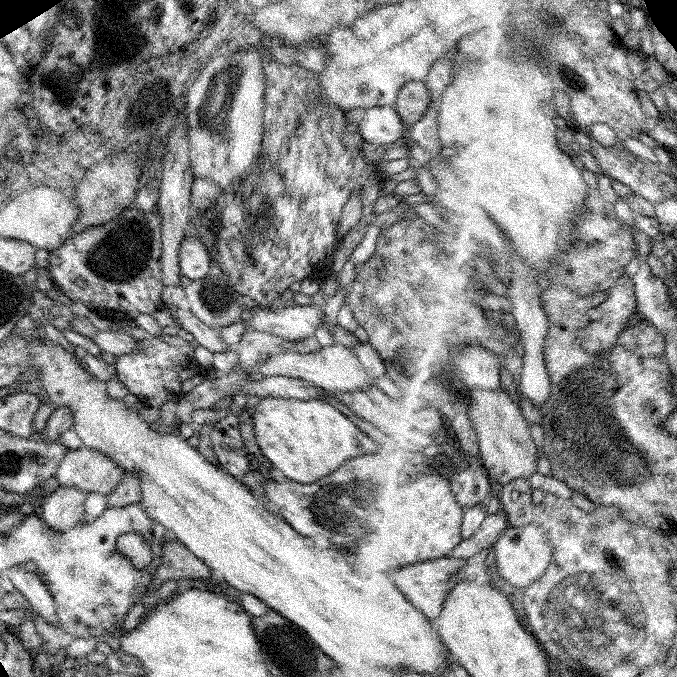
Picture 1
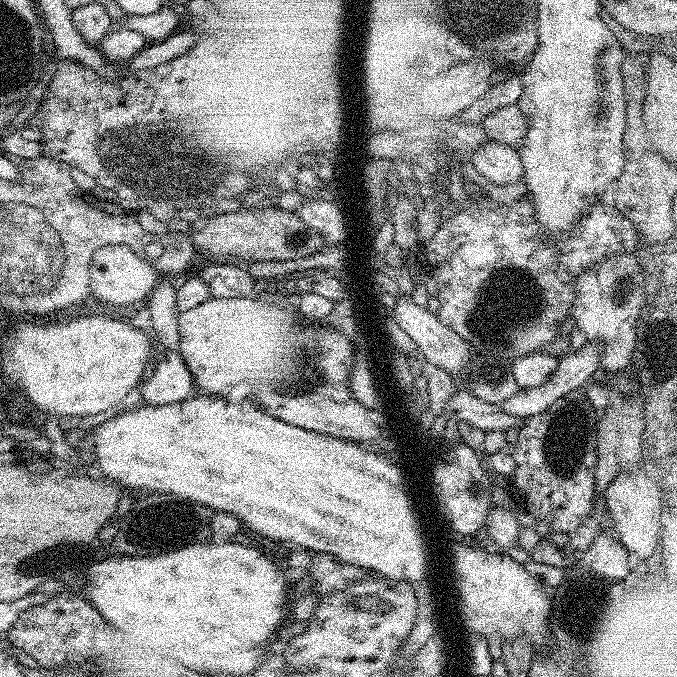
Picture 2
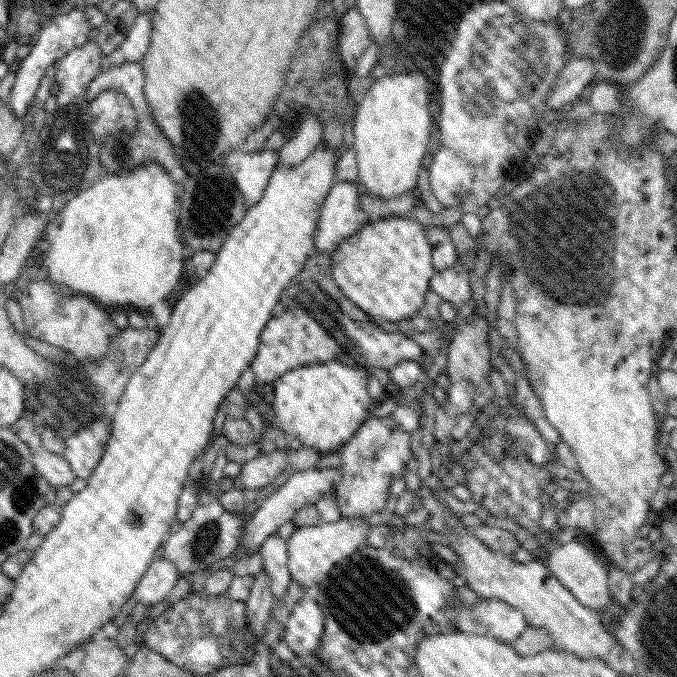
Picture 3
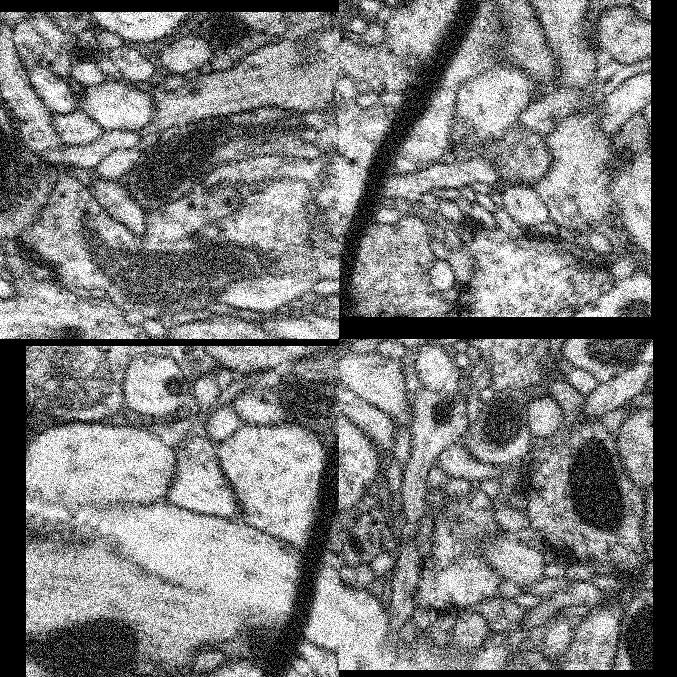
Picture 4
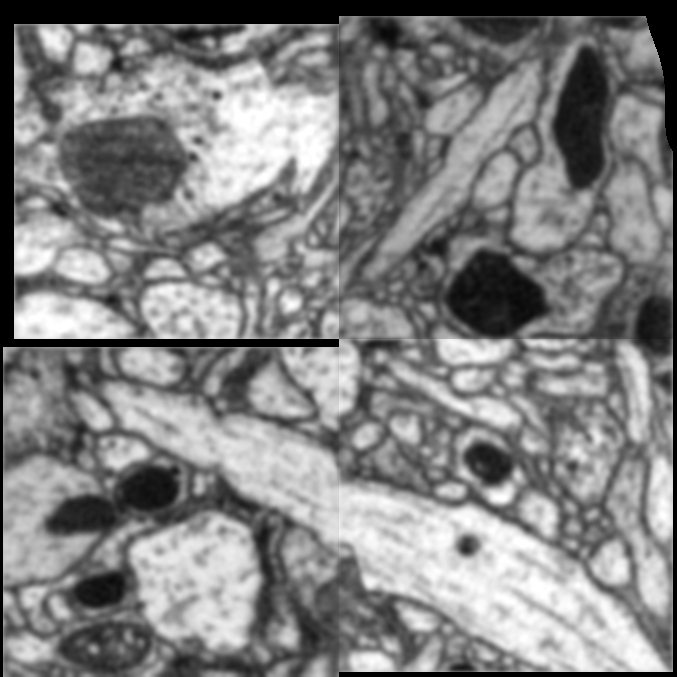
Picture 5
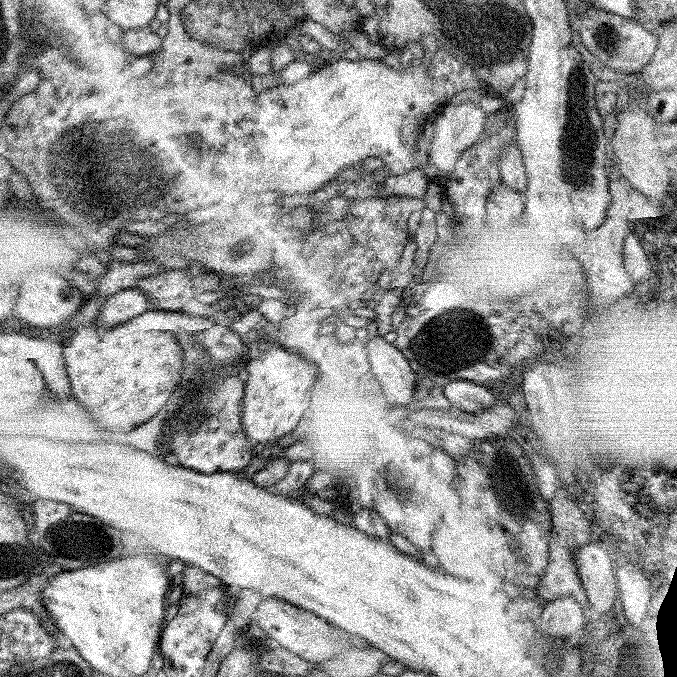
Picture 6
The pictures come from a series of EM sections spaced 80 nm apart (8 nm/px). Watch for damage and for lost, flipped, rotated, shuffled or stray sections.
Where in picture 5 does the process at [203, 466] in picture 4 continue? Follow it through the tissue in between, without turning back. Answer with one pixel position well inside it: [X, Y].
[148, 361]

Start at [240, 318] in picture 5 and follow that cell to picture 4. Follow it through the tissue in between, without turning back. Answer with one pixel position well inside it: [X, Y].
[273, 476]

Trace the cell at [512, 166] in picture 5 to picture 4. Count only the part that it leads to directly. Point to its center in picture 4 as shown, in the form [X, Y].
[523, 206]

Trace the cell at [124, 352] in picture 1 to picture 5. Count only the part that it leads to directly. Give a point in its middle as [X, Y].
[536, 511]

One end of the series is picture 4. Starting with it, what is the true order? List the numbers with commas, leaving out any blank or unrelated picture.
4, 1, 2, 6, 3, 5

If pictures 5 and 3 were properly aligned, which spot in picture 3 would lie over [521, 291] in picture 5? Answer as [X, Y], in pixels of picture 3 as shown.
[369, 625]

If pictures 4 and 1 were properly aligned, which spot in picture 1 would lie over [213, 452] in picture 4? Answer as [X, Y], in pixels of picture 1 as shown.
[454, 558]

